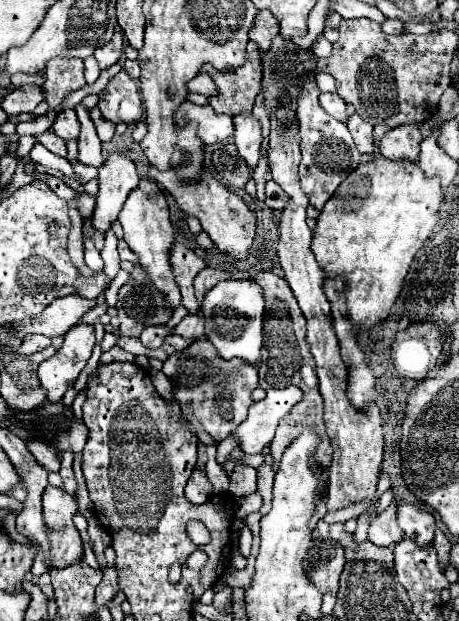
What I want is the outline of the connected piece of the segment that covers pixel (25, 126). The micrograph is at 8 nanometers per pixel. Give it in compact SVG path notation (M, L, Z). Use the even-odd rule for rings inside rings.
M48 110L47 114L39 117L37 120L19 123L16 125L16 133L21 137L25 135L37 135L49 129L54 122L56 113Z

